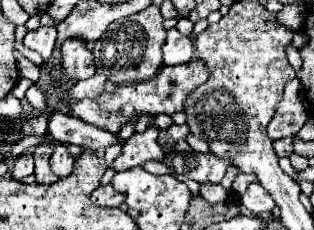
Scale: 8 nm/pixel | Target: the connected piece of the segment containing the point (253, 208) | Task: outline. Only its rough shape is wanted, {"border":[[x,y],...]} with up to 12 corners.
{"border":[[250,184],[240,202],[254,214],[274,210],[274,200],[260,184]]}

